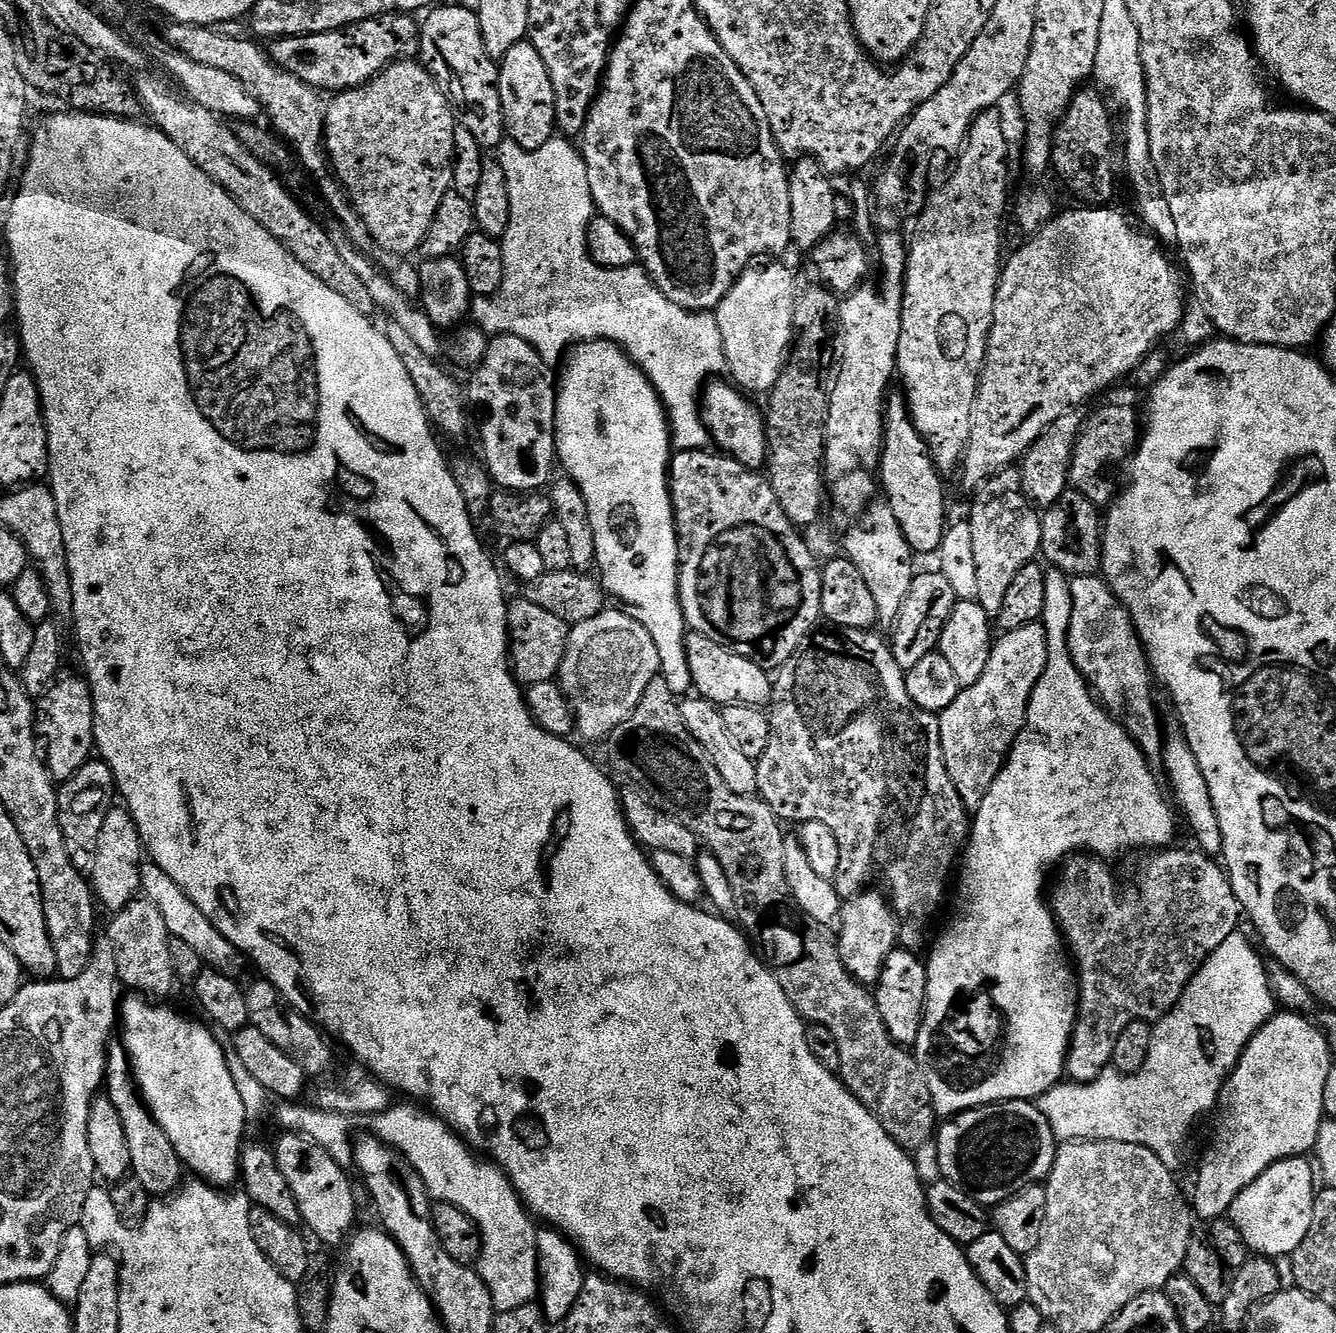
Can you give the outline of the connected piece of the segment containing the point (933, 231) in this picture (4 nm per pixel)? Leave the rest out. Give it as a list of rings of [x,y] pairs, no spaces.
[[[989,110],[981,114],[972,124],[971,131],[968,132],[968,139],[965,140],[962,151],[959,153],[960,161],[956,164],[956,169],[952,172],[952,177],[931,195],[925,199],[919,209],[918,217],[920,221],[916,224],[916,237],[910,240],[908,250],[908,268],[904,272],[904,300],[902,302],[902,334],[898,338],[898,358],[896,359],[896,370],[898,380],[904,383],[902,392],[907,397],[909,414],[912,416],[913,424],[917,427],[918,434],[924,436],[926,446],[933,462],[941,473],[947,474],[961,467],[964,452],[968,449],[968,439],[970,438],[970,422],[972,421],[972,411],[976,401],[976,391],[980,388],[980,372],[984,368],[988,359],[988,339],[992,329],[992,315],[994,314],[994,298],[996,297],[996,287],[1000,284],[1000,273],[1002,271],[1002,256],[1000,260],[1000,247],[1004,244],[1004,211],[1009,211],[1010,196],[1008,200],[1008,160],[1010,153],[1008,150],[1006,137],[1002,132],[1002,122],[1000,121],[999,111]]]

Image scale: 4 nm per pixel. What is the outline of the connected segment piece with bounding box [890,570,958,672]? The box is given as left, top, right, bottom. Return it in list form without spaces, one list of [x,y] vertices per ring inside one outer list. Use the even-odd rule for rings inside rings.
[[[938,570],[932,572],[917,573],[912,580],[910,591],[906,594],[906,600],[902,604],[902,610],[893,627],[890,647],[898,666],[907,672],[914,668],[915,663],[926,654],[935,651],[939,647],[942,630],[946,627],[947,620],[953,607],[958,603],[954,588],[947,581],[946,576]]]

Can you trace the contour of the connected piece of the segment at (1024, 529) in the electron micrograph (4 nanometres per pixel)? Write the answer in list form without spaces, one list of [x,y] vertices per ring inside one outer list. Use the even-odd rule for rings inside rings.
[[[1015,467],[999,472],[979,492],[980,497],[972,504],[972,517],[966,520],[974,534],[974,562],[978,577],[975,603],[986,610],[988,616],[996,618],[1002,610],[1002,598],[1006,598],[1006,590],[1010,590],[1018,570],[1041,555],[1042,516],[1024,495],[1020,487],[1020,474]]]

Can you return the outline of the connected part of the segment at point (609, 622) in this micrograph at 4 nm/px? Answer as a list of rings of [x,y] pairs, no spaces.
[[[612,606],[594,618],[586,618],[586,622],[571,625],[558,683],[572,706],[578,736],[580,732],[584,740],[607,741],[612,731],[634,714],[646,686],[659,670],[654,638],[627,611]]]

